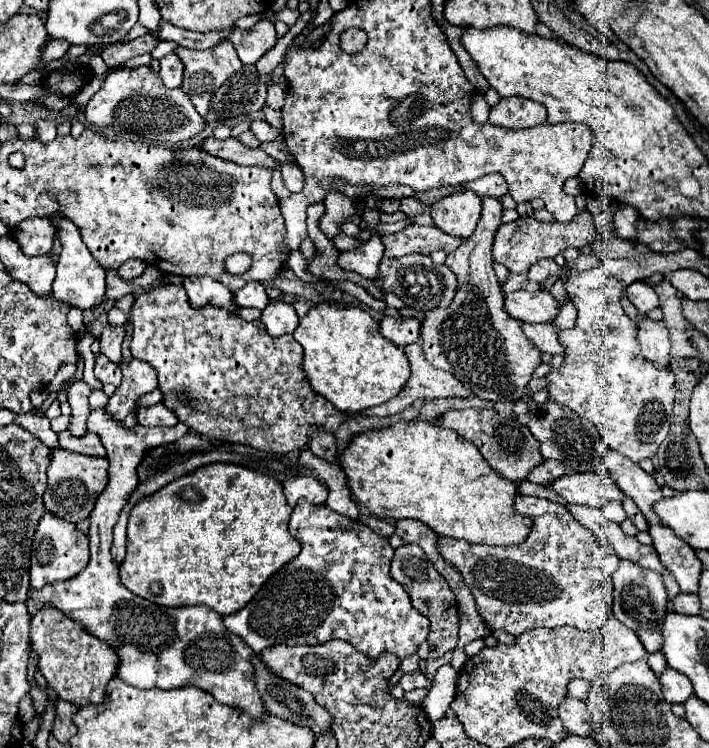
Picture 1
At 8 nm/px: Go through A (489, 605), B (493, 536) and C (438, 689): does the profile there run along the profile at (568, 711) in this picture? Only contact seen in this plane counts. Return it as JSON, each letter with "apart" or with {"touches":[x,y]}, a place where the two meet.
{"A":"apart","B":"apart","C":"apart"}

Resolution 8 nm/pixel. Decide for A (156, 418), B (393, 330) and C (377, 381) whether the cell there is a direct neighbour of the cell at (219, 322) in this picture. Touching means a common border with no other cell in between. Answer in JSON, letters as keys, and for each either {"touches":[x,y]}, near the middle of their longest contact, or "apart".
{"A":{"touches":[170,409]},"B":"apart","C":{"touches":[308,381]}}

